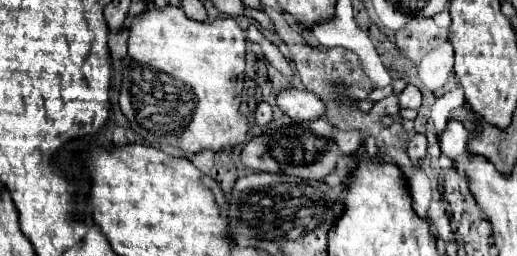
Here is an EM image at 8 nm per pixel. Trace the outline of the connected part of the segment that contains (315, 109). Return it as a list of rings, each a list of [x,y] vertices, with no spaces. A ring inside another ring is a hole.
[[[304,89],[278,93],[278,105],[288,117],[300,119],[300,121],[320,119],[326,111],[326,105],[322,103],[322,99],[318,99],[316,93],[304,91]]]

